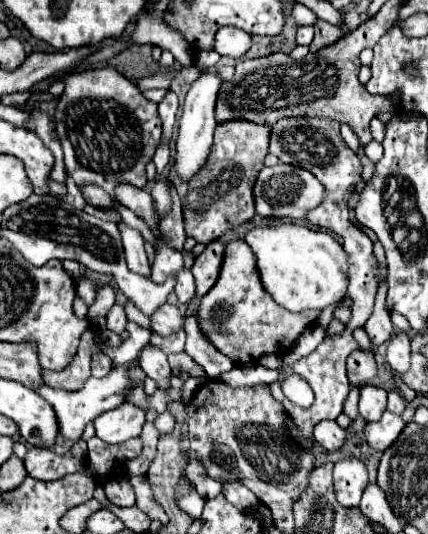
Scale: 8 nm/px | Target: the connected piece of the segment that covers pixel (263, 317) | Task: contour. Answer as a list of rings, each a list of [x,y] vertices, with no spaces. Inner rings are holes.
[[[241,240],[227,244],[219,280],[201,300],[197,310],[203,334],[237,366],[257,364],[261,356],[289,348],[299,338],[299,334],[319,318],[319,314],[319,310],[289,312],[281,308],[261,286],[257,260],[251,254],[249,244]]]

